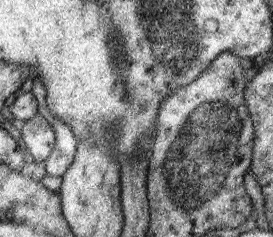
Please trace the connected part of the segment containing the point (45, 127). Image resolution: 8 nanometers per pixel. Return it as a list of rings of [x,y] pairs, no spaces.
[[[37,114],[33,119],[19,124],[22,140],[33,157],[34,162],[45,163],[56,146],[57,132],[48,118]]]

